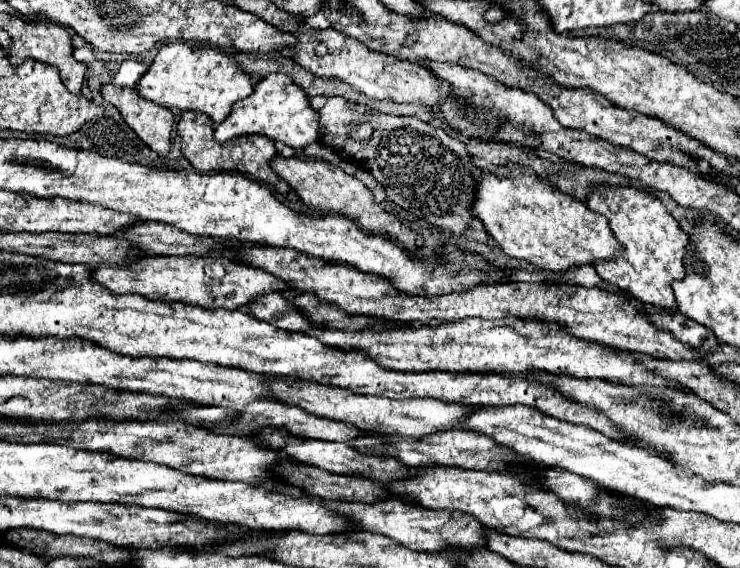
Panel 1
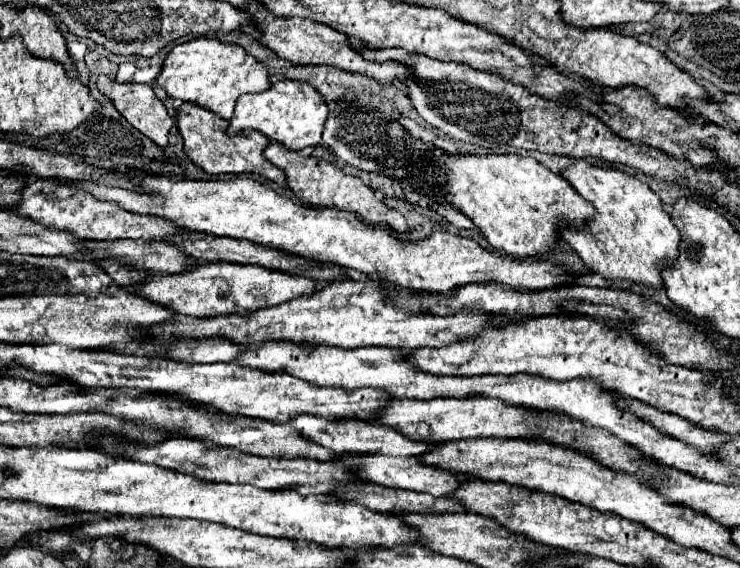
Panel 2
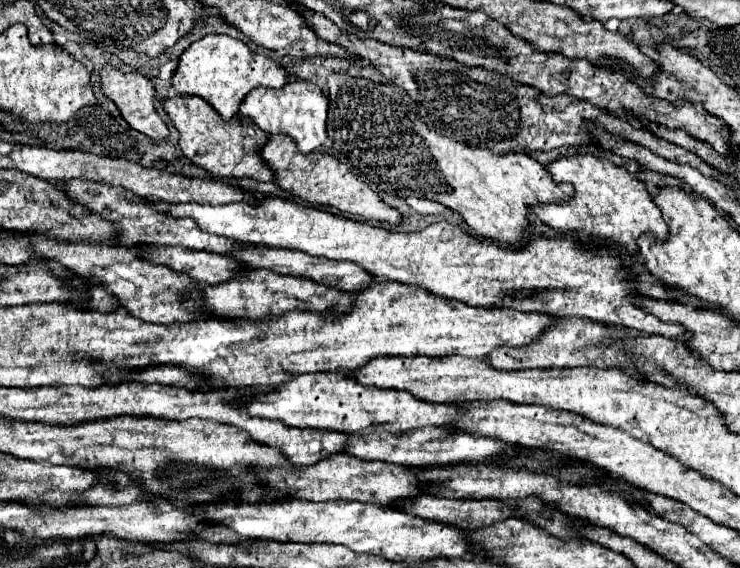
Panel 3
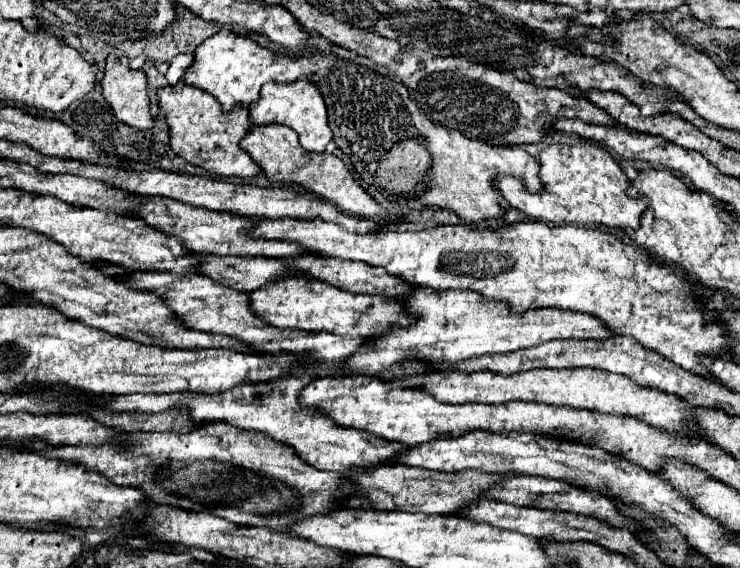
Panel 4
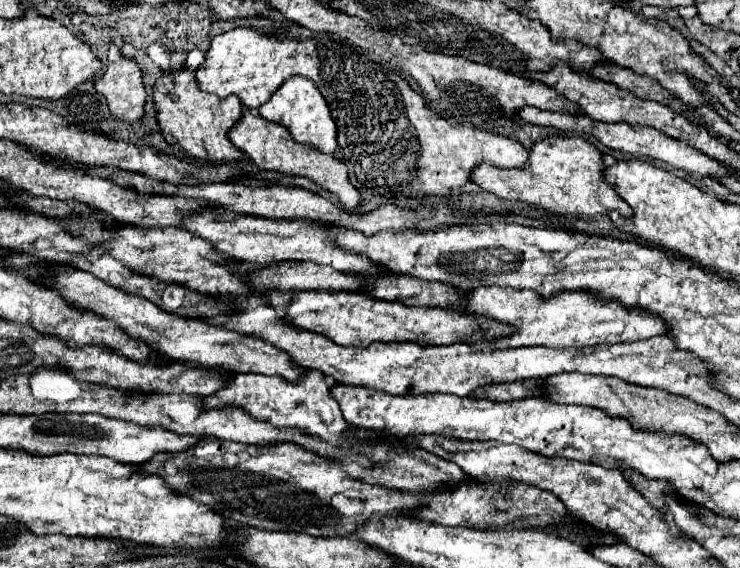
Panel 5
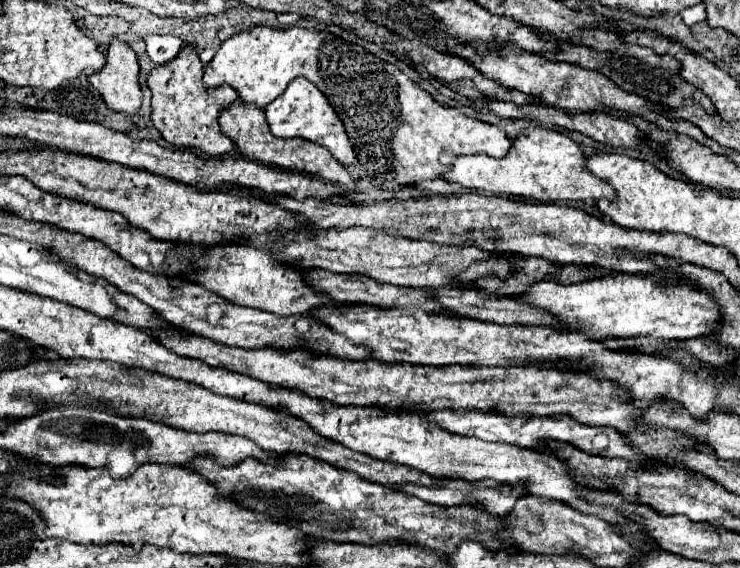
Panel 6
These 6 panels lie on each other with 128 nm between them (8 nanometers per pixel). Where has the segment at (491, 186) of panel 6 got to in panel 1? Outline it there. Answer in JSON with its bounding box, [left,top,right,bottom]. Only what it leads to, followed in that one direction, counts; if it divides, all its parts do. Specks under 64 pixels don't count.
[588,184,688,310]

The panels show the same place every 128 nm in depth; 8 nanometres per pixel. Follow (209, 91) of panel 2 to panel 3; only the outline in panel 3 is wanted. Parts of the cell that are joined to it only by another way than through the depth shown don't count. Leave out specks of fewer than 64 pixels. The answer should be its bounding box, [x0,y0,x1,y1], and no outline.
[172,34,290,120]

